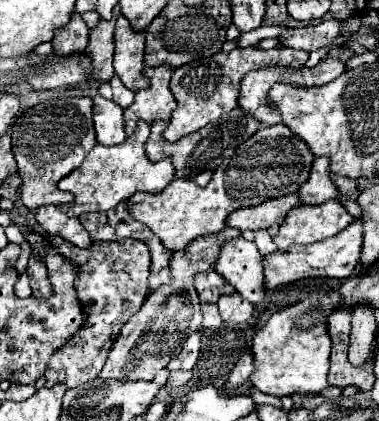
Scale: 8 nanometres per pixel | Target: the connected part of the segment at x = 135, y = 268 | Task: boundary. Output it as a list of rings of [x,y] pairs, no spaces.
[[[43,233],[43,237],[49,241],[51,251],[63,255],[75,267],[77,301],[83,307],[83,313],[87,315],[85,325],[63,347],[59,347],[55,351],[55,355],[51,357],[51,363],[49,363],[47,371],[45,371],[45,379],[47,379],[47,387],[53,387],[55,383],[63,383],[65,387],[77,387],[81,383],[87,383],[87,381],[95,379],[101,373],[101,367],[105,365],[105,361],[109,357],[111,347],[113,347],[115,339],[119,337],[119,331],[143,307],[145,299],[149,297],[147,279],[149,279],[149,267],[151,267],[151,253],[149,253],[149,247],[143,241],[137,241],[137,239],[123,239],[123,241],[117,241],[117,243],[93,241],[91,247],[79,249],[77,245],[67,243],[59,235]]]

